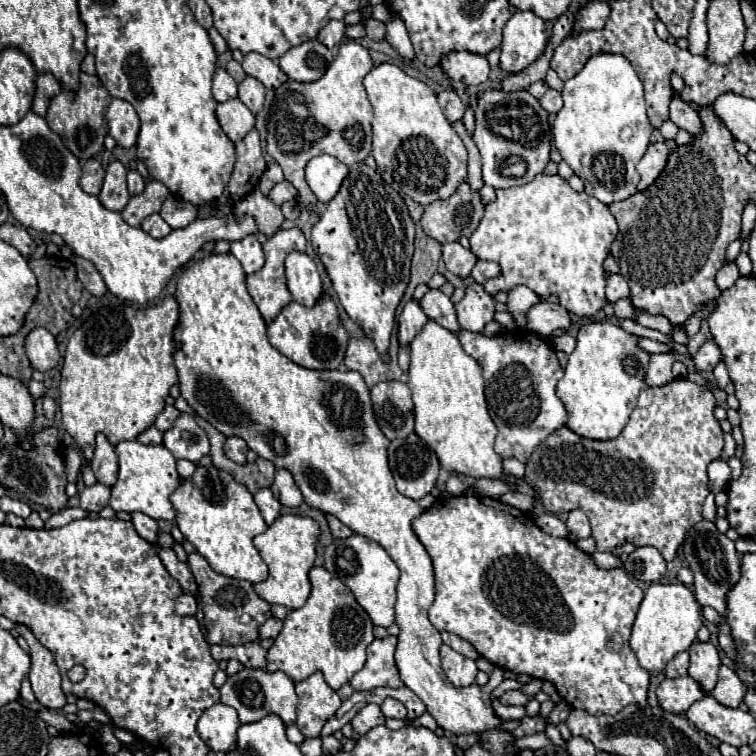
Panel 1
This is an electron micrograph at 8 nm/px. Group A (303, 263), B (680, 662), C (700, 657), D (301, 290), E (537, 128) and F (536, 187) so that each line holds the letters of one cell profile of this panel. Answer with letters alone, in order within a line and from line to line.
A D
B
C
E
F

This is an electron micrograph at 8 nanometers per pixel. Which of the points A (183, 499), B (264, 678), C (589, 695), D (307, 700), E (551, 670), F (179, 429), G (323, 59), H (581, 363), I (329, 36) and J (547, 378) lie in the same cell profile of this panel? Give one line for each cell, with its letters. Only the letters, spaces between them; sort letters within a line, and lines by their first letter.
A
B
C E
D
F
G
H
I
J

